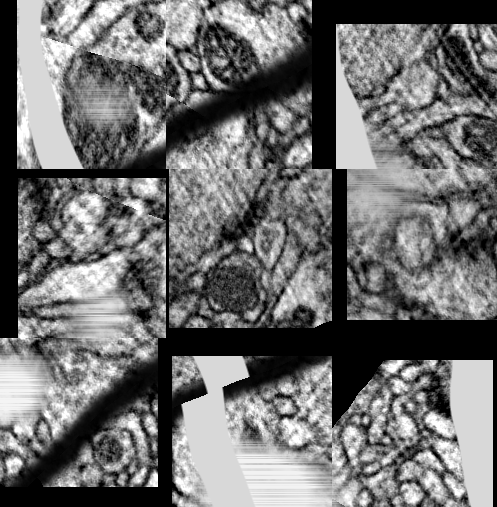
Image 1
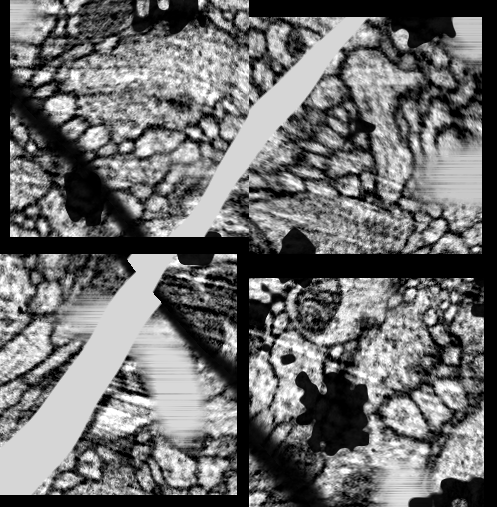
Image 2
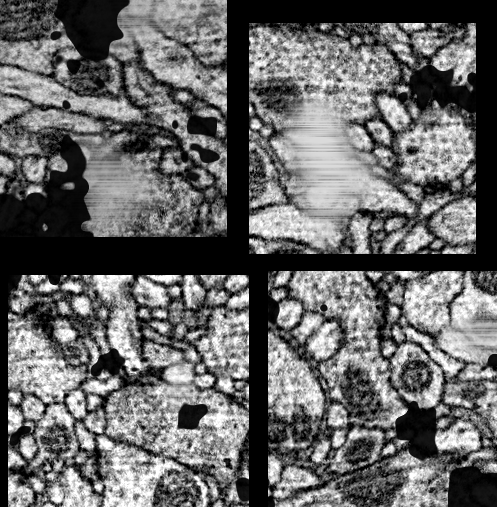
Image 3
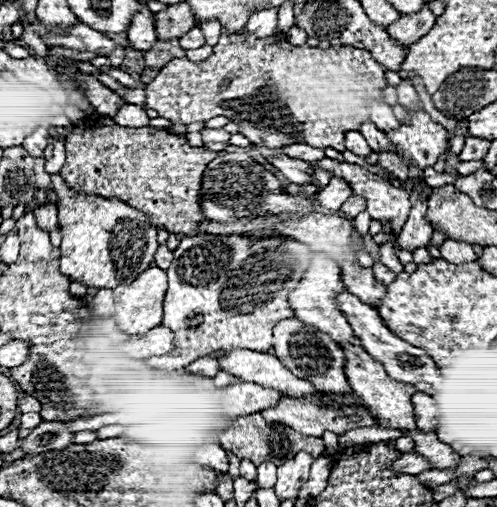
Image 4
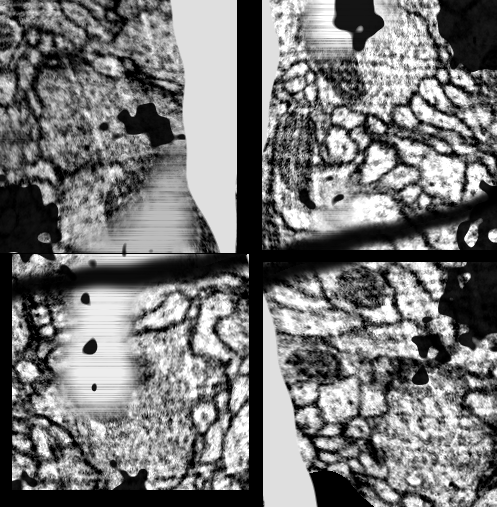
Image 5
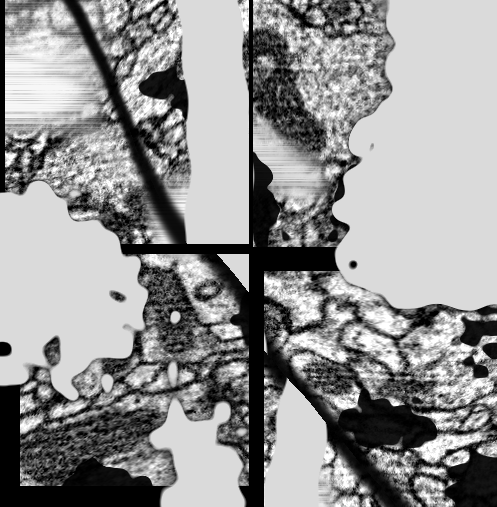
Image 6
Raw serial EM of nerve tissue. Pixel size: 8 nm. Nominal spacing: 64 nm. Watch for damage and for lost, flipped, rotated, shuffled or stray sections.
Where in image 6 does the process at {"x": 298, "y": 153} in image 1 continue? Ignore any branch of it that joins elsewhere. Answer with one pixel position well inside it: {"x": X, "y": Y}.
{"x": 147, "y": 1}

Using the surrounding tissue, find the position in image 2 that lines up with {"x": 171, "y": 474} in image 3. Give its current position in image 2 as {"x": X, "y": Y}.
{"x": 332, "y": 283}

